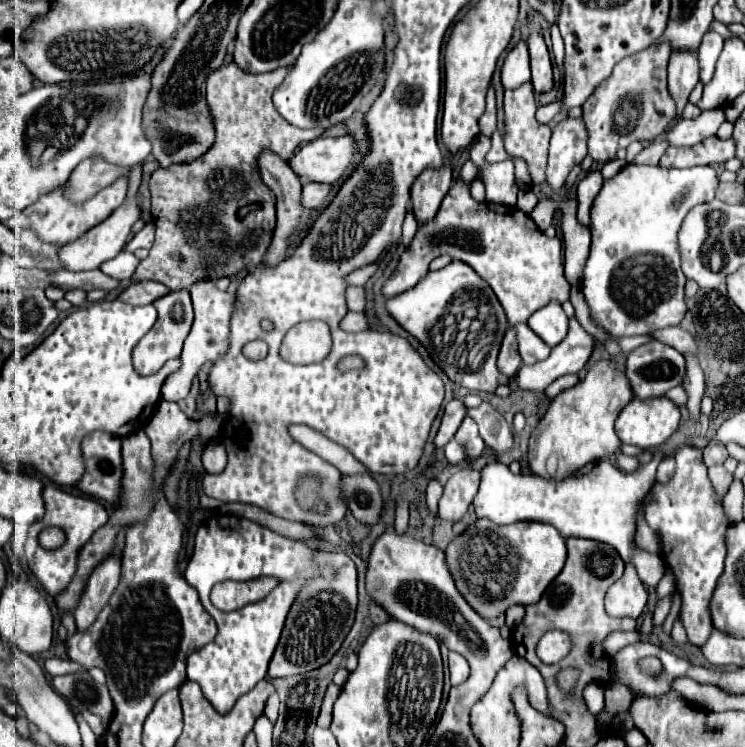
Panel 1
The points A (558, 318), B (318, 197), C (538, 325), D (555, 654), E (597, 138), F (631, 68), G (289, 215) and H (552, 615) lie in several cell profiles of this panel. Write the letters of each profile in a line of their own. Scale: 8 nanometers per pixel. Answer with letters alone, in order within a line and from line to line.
A C
B
D
E F
G
H

